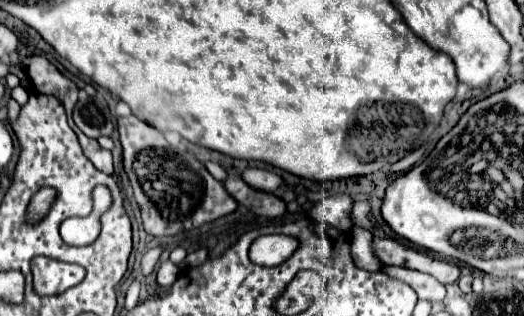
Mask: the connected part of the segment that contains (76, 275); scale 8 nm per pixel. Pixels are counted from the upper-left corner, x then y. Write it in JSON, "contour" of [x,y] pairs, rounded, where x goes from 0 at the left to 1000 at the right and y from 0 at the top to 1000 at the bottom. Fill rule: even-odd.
{"contour":[[[82,807],[63,813],[59,858],[63,858],[63,915],[78,940],[113,934],[124,915],[143,908],[162,877],[158,845],[139,839],[139,832],[90,820]]]}

